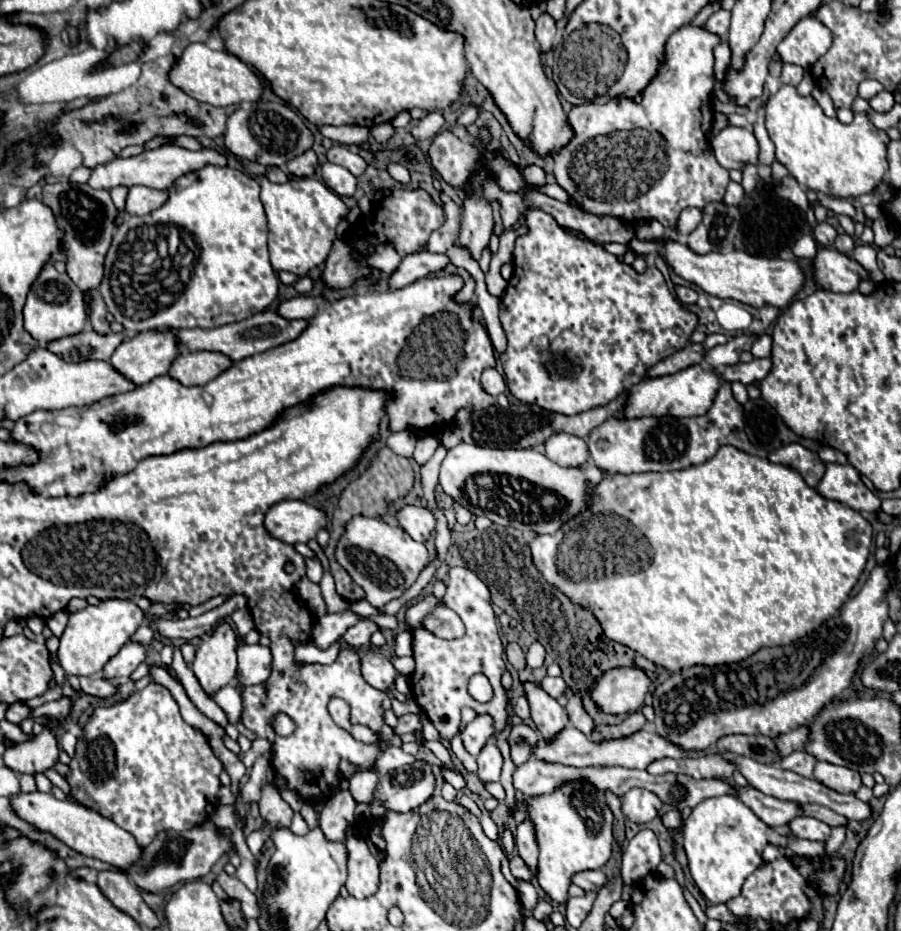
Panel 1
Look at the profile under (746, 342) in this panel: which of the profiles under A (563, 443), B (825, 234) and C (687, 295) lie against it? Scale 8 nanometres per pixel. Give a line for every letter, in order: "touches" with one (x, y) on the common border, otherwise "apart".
A: apart
B: apart
C: apart

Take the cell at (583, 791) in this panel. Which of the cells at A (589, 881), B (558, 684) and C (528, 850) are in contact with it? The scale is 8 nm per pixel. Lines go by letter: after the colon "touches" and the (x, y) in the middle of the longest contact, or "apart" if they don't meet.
A: touches (582, 871)
B: apart
C: touches (537, 844)

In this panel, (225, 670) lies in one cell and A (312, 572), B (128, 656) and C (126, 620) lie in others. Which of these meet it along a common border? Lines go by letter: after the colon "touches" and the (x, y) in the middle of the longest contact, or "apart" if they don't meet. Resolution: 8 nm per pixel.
A: apart
B: apart
C: apart

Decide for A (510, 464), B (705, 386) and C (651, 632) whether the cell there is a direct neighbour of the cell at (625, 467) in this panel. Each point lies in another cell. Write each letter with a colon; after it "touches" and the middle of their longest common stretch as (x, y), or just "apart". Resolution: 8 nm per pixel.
A: touches (596, 465)
B: touches (675, 416)
C: touches (684, 467)

